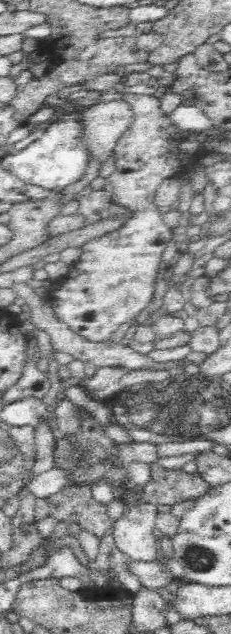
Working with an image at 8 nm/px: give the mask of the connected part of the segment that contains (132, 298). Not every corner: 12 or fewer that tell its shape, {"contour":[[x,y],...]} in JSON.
{"contour":[[152,205],[86,243],[57,319],[110,340],[150,302],[171,238]]}

